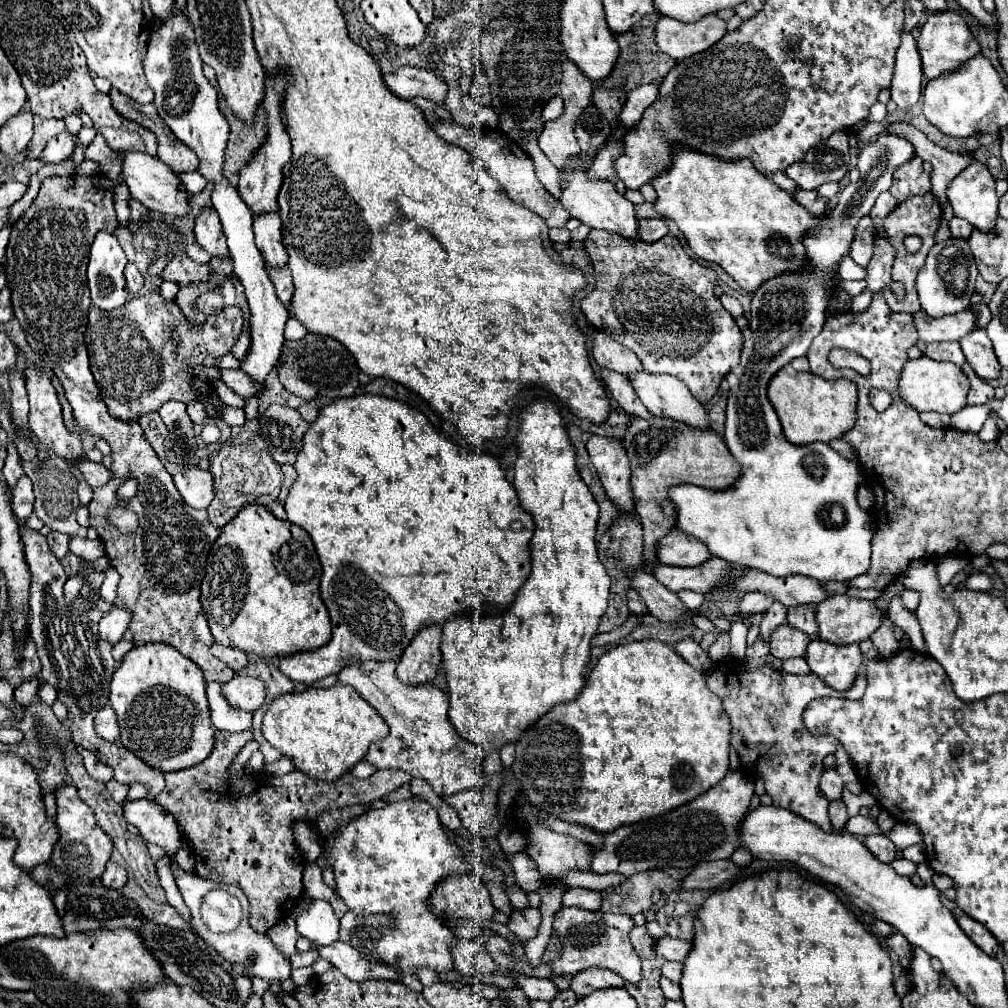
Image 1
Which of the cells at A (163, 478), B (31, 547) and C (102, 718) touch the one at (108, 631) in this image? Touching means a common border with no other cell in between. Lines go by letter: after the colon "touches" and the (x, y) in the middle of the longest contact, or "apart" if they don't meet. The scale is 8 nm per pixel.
A: touches (126, 609)
B: touches (101, 637)
C: apart

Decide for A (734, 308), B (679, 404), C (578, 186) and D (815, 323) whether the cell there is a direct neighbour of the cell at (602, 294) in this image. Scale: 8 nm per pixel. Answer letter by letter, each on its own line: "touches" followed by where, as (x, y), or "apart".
A: touches (725, 309)
B: touches (680, 381)
C: touches (616, 233)
D: touches (739, 358)

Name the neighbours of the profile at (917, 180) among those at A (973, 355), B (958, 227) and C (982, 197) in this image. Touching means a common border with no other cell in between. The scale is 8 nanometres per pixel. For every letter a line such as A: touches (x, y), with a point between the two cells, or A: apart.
A: apart
B: apart
C: apart

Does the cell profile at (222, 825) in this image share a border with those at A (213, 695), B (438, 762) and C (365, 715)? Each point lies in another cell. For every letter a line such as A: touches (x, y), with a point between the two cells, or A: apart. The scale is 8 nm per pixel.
A: touches (234, 732)
B: touches (396, 769)
C: touches (320, 779)

